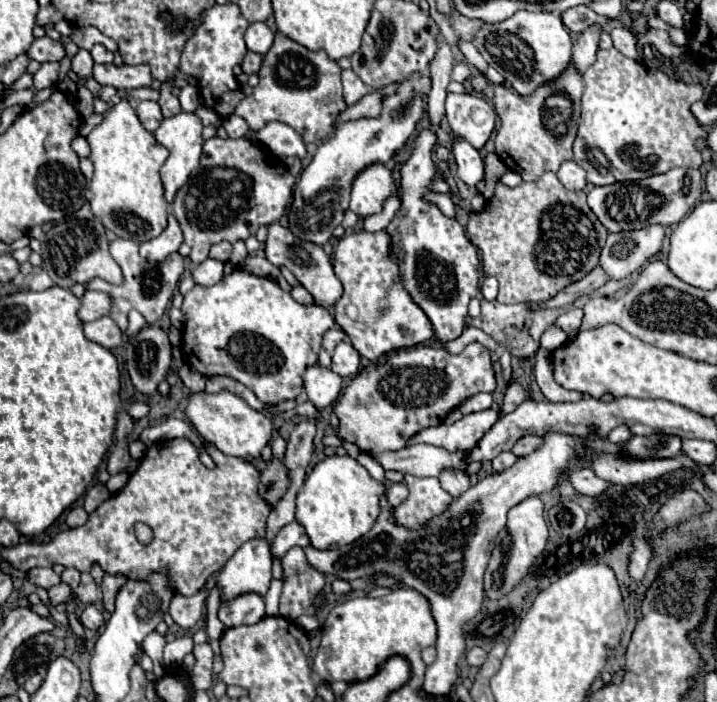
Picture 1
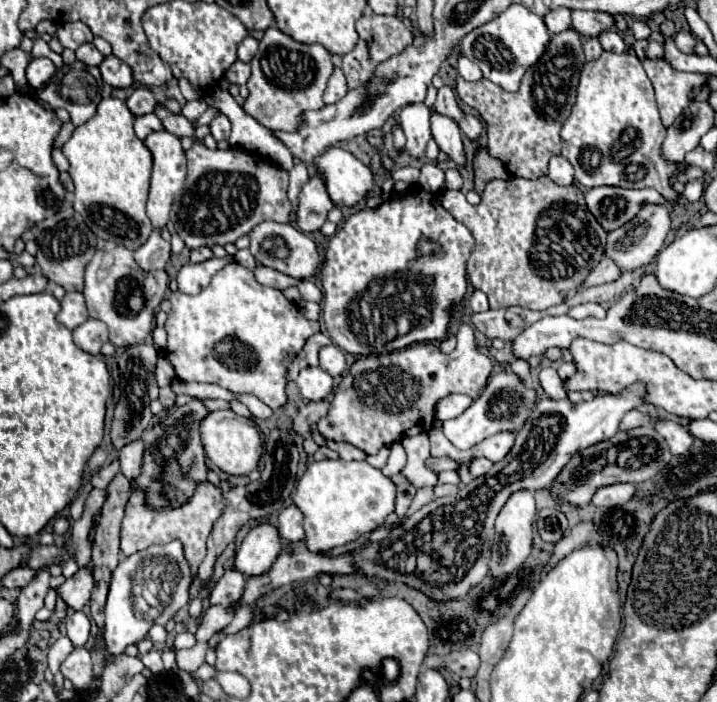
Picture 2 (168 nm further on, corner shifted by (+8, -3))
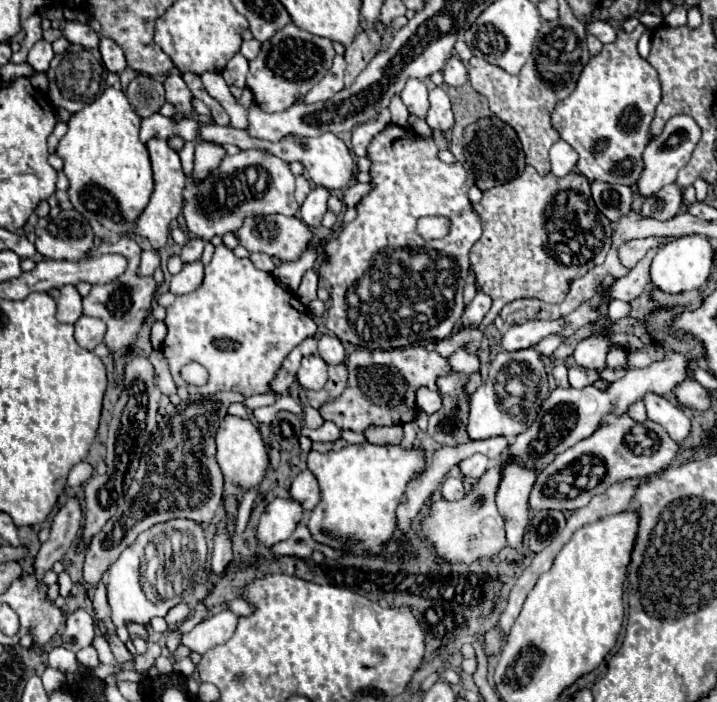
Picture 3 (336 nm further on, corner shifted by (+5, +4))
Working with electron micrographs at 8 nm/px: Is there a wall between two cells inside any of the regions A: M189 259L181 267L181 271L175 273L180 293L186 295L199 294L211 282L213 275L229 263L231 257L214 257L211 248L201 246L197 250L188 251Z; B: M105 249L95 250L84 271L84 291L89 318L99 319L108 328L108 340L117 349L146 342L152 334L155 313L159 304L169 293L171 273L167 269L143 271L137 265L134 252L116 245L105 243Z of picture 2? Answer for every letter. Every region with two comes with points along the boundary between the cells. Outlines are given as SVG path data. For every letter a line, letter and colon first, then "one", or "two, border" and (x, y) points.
A: two, border (213, 256), (200, 262), (185, 262)
B: one

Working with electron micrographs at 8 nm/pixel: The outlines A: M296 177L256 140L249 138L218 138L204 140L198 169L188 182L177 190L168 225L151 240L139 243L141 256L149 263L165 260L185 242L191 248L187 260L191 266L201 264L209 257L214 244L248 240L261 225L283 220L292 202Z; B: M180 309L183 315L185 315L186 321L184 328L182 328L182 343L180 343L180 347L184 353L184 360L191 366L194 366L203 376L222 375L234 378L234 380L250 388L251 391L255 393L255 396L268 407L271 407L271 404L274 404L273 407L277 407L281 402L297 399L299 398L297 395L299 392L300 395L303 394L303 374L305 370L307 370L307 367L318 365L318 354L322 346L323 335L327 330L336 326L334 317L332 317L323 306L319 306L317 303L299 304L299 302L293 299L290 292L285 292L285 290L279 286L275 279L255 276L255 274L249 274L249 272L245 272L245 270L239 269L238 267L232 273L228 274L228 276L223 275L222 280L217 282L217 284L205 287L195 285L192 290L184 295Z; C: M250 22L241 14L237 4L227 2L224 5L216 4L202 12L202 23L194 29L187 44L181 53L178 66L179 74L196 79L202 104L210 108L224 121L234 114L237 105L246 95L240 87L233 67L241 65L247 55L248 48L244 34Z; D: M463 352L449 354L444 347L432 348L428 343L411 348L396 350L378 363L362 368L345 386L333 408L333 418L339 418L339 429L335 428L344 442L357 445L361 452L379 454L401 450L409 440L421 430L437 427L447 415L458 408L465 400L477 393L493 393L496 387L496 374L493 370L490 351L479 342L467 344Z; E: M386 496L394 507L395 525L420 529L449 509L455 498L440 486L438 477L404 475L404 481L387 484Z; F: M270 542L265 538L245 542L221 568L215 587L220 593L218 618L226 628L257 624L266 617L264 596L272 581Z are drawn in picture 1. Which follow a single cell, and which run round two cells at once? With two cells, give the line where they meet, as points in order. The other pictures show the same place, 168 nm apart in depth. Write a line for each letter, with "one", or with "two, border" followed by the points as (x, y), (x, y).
A: two, border (171, 211), (180, 226), (184, 241)
B: one
C: one
D: one
E: two, border (404, 481), (403, 483), (408, 493), (405, 499), (394, 507)
F: two, border (263, 596), (256, 592), (245, 592), (233, 599), (221, 602)

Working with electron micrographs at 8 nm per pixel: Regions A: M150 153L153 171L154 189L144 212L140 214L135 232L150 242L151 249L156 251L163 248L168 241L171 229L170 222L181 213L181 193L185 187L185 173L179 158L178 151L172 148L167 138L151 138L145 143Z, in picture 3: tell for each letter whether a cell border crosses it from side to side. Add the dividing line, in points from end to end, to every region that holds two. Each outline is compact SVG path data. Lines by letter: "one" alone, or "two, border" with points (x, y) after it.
A: one

